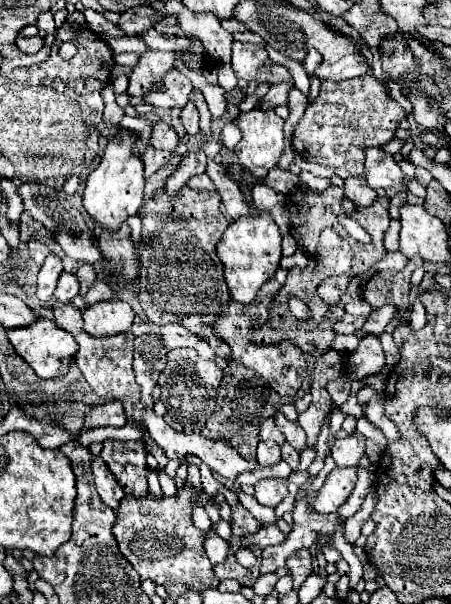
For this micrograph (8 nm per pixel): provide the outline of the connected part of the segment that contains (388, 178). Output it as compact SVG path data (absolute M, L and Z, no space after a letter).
M366 147L364 155L366 155L366 159L364 159L364 177L366 177L368 187L372 187L372 189L380 189L380 187L390 189L390 187L394 187L396 191L408 191L408 187L402 183L402 171L400 171L400 167L398 167L398 163L394 161L392 155L384 153L380 147Z

